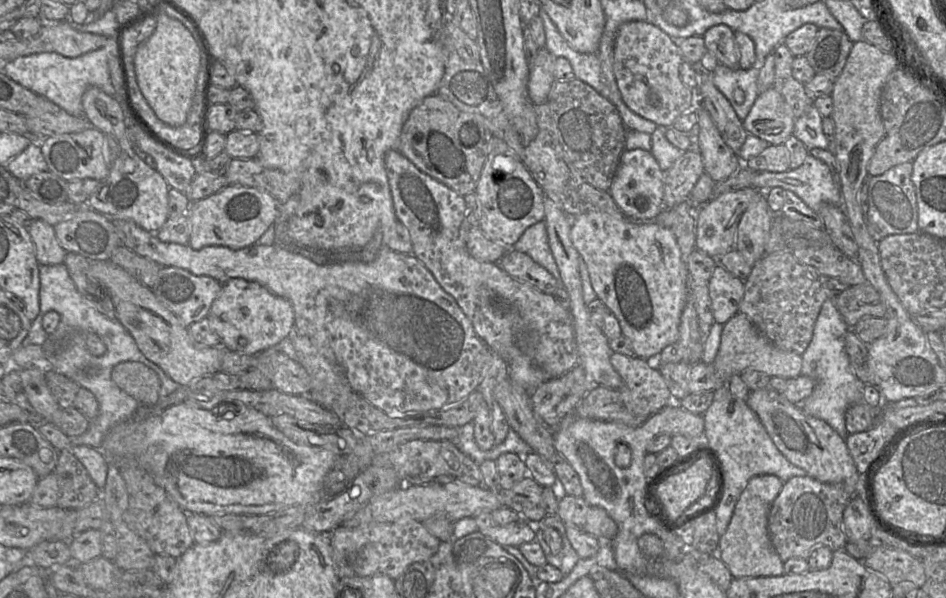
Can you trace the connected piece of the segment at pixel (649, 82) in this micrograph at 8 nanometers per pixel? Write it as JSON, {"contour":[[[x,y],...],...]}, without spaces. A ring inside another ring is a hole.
{"contour":[[[625,22],[619,26],[614,36],[612,69],[621,98],[633,113],[658,126],[671,127],[678,117],[698,107],[696,90],[685,85],[680,78],[679,70],[683,62],[678,41],[649,22]]]}

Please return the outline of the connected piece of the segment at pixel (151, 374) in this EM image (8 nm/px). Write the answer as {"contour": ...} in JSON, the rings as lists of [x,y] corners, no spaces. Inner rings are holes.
{"contour":[[[140,362],[118,363],[112,369],[111,378],[141,406],[154,406],[159,401],[160,380],[152,369]]]}

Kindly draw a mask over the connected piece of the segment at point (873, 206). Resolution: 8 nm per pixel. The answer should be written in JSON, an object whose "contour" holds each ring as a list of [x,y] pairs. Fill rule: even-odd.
{"contour":[[[912,162],[896,165],[880,175],[867,177],[867,199],[864,217],[870,235],[877,242],[890,235],[919,232],[918,207],[915,188],[911,180]]]}

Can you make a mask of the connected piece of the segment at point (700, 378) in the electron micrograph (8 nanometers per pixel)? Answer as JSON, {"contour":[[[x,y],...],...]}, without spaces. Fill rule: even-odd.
{"contour":[[[737,313],[727,323],[721,325],[720,347],[711,364],[699,362],[688,371],[688,388],[690,394],[715,391],[723,381],[732,376],[740,375],[744,370],[752,369],[771,377],[781,377],[786,380],[802,374],[802,356],[796,352],[786,351],[776,347],[769,341],[742,313]]]}

